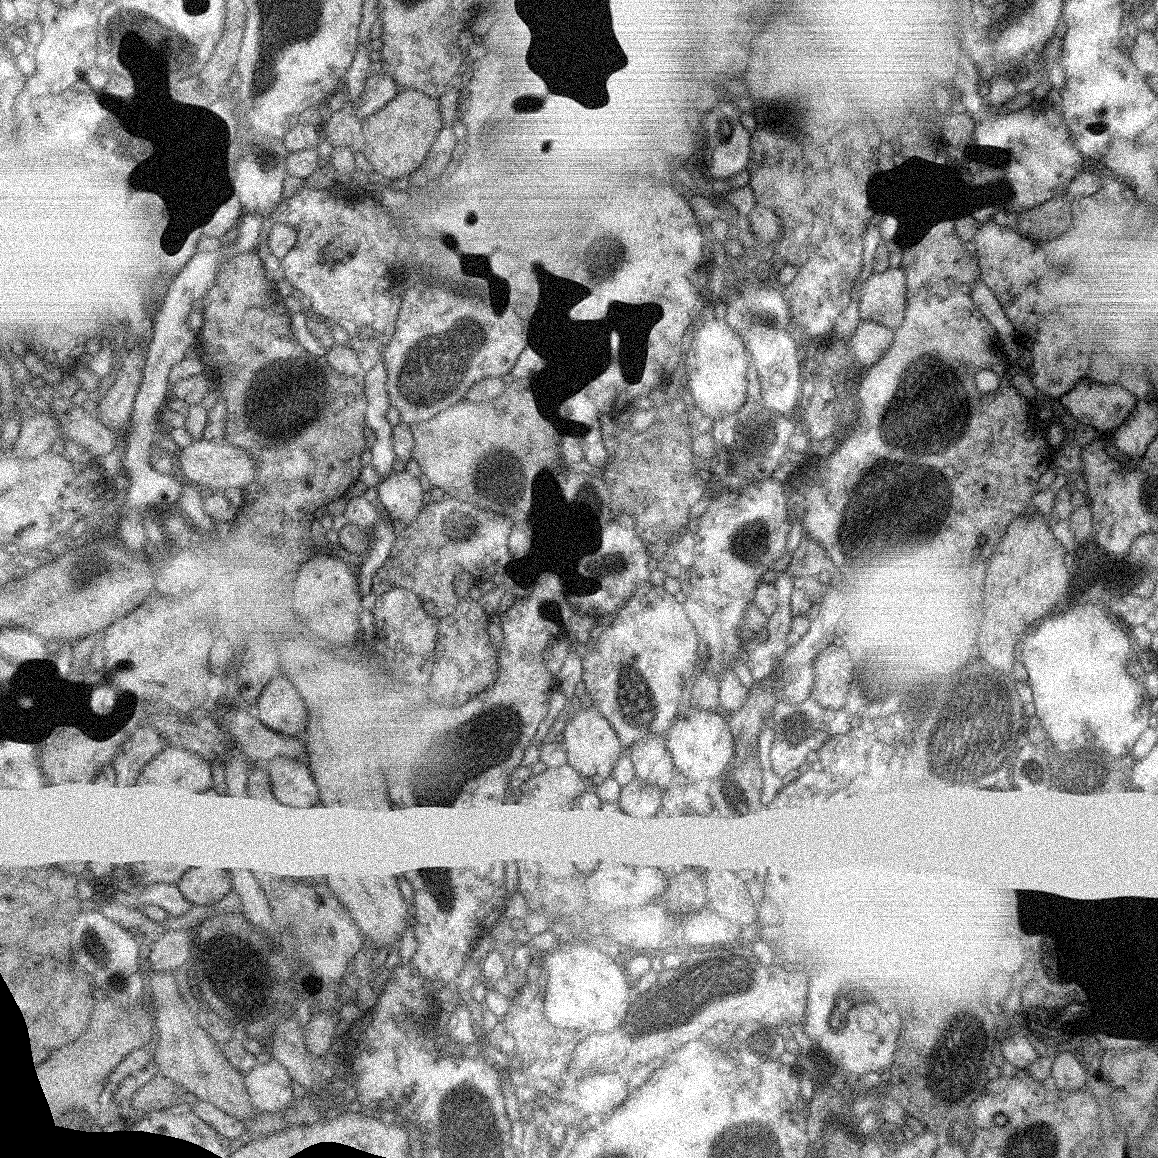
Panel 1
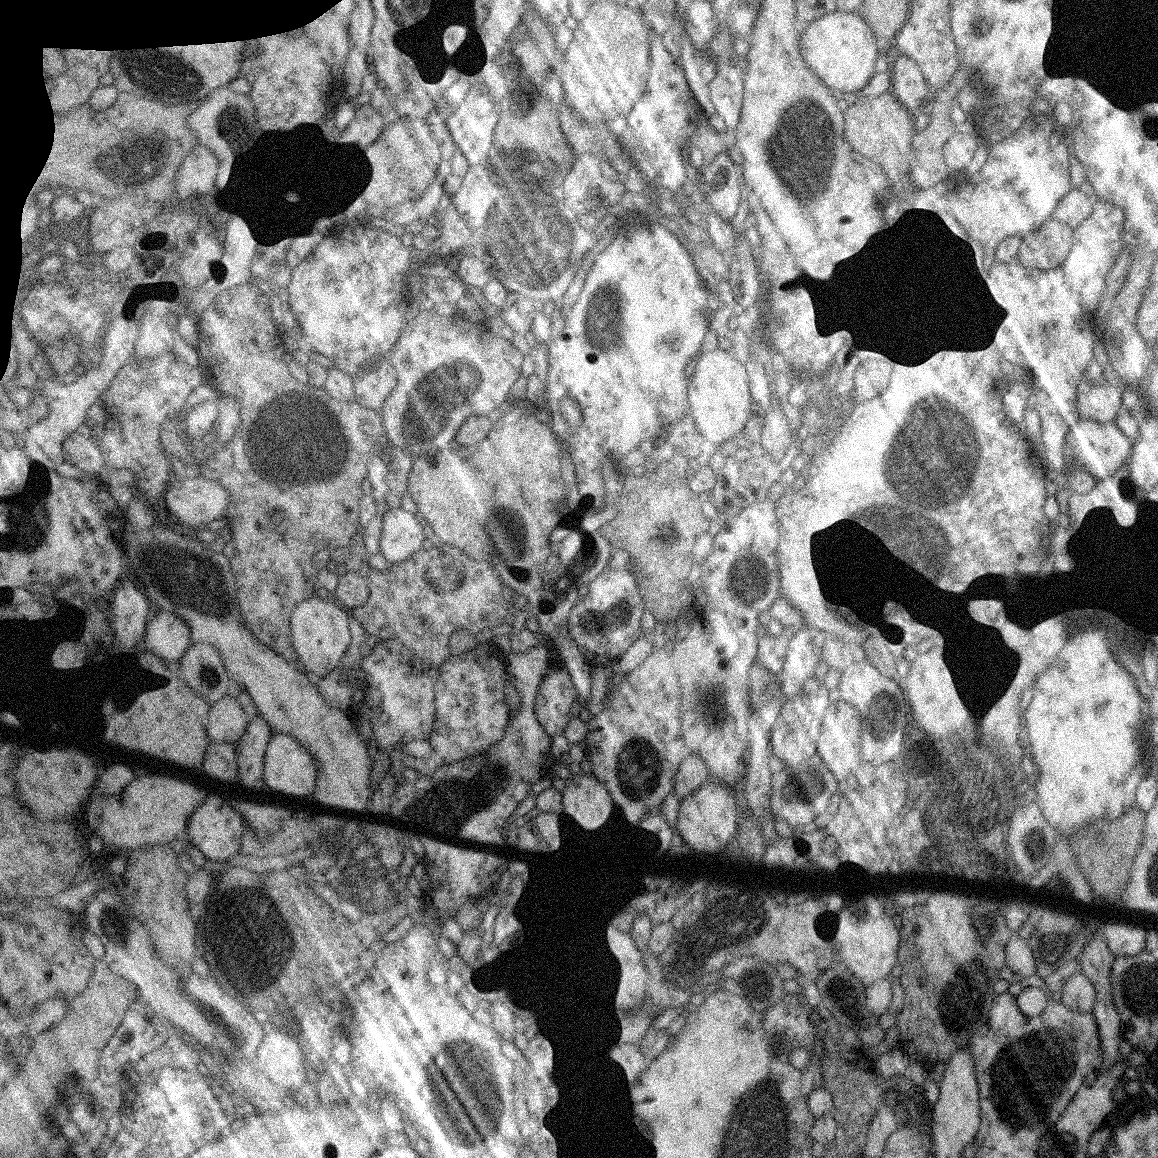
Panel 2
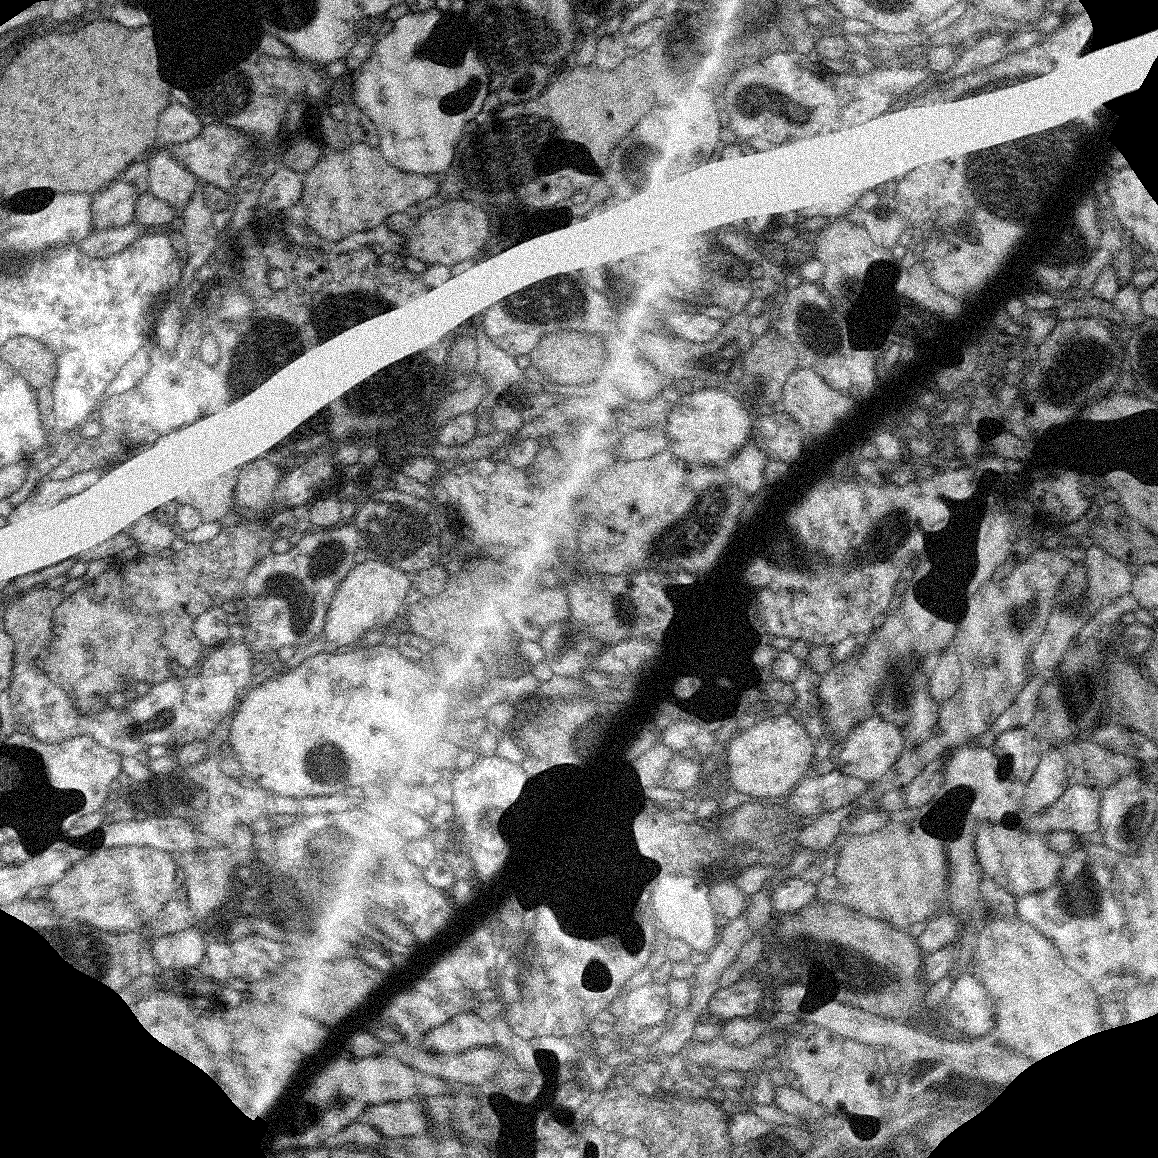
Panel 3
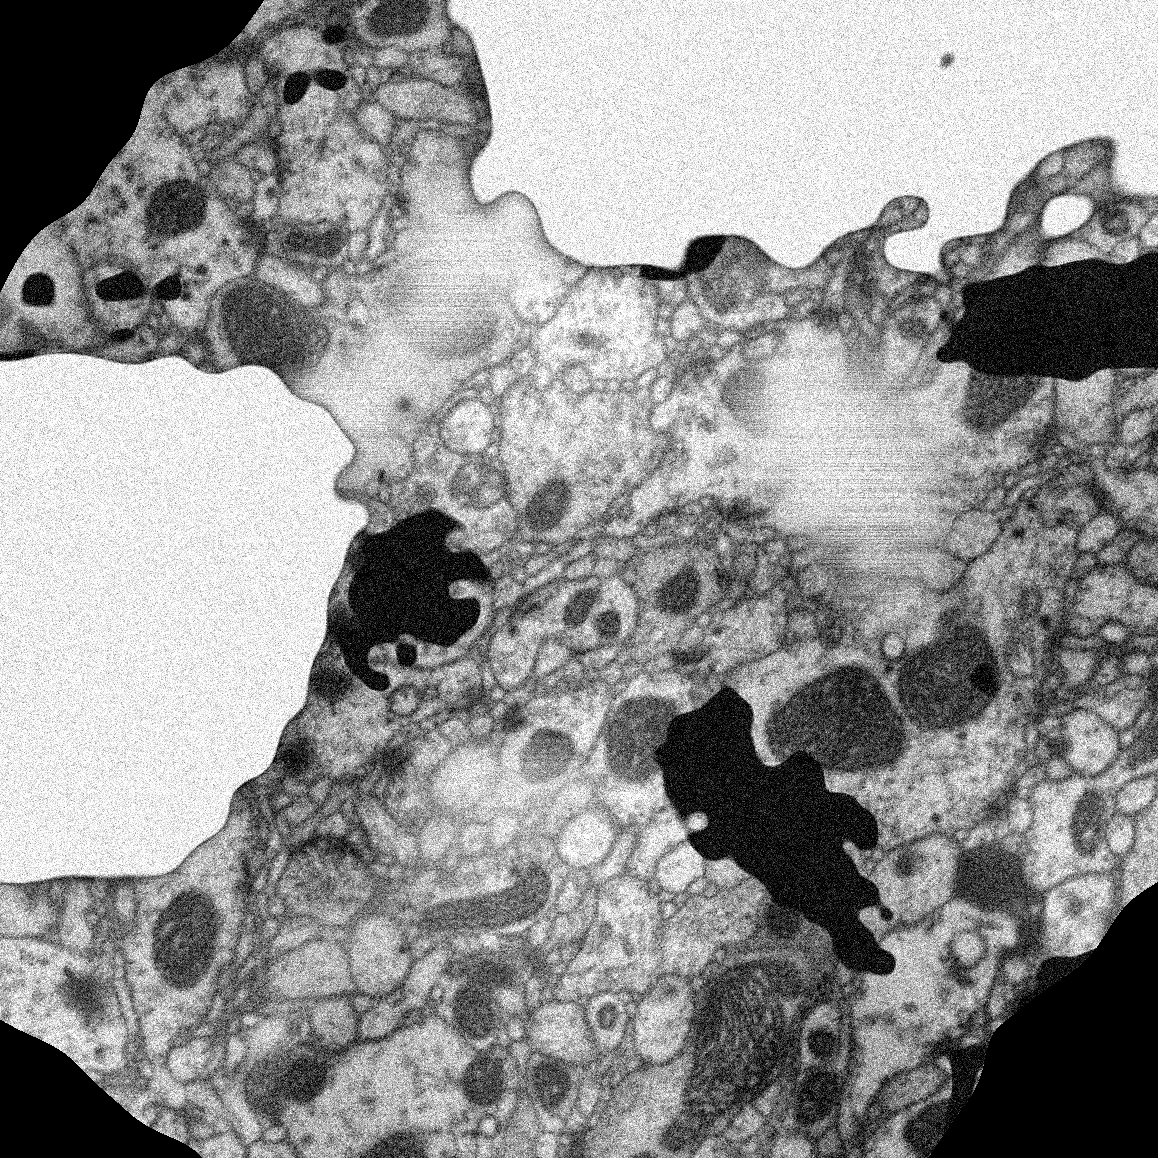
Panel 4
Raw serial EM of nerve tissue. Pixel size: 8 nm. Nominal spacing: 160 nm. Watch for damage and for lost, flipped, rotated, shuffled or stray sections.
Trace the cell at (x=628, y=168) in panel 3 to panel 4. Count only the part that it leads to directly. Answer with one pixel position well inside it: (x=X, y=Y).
(x=662, y=1020)

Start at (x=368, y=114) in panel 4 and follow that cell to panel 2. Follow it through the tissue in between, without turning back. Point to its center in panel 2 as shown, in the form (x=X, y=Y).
(x=69, y=403)

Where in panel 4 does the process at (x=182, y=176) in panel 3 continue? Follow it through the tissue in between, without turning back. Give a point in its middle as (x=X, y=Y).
(x=1086, y=742)

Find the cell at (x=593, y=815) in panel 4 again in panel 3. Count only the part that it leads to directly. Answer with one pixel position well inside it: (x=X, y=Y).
(x=707, y=426)

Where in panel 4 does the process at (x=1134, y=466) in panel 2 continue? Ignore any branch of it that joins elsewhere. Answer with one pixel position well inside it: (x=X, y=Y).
(x=1136, y=795)

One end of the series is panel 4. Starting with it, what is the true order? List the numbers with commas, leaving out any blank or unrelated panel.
4, 2, 1, 3

